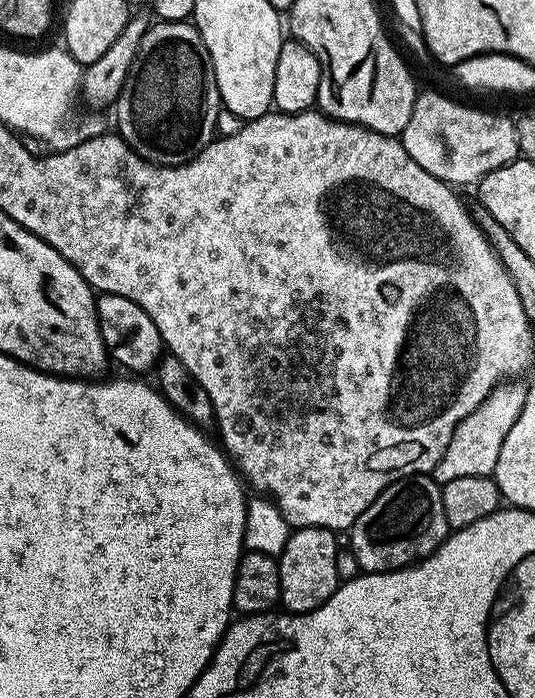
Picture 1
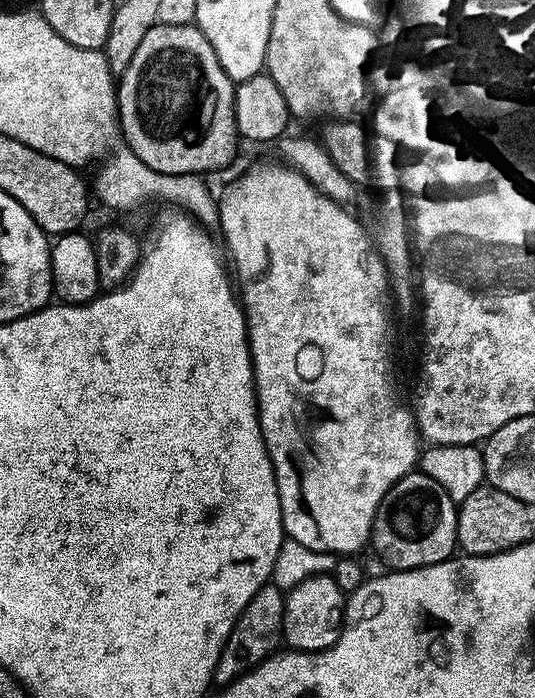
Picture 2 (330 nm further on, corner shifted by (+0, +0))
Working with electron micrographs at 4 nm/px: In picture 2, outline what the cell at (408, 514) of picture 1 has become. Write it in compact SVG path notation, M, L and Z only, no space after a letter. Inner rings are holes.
M413 470L398 482L394 482L394 486L390 486L390 490L377 506L376 517L372 523L371 551L376 551L388 563L387 567L392 570L421 568L449 559L458 548L456 543L457 511L457 501L452 500L450 494L446 494L446 490L442 490L442 486L434 482L434 478L430 478L422 471Z

